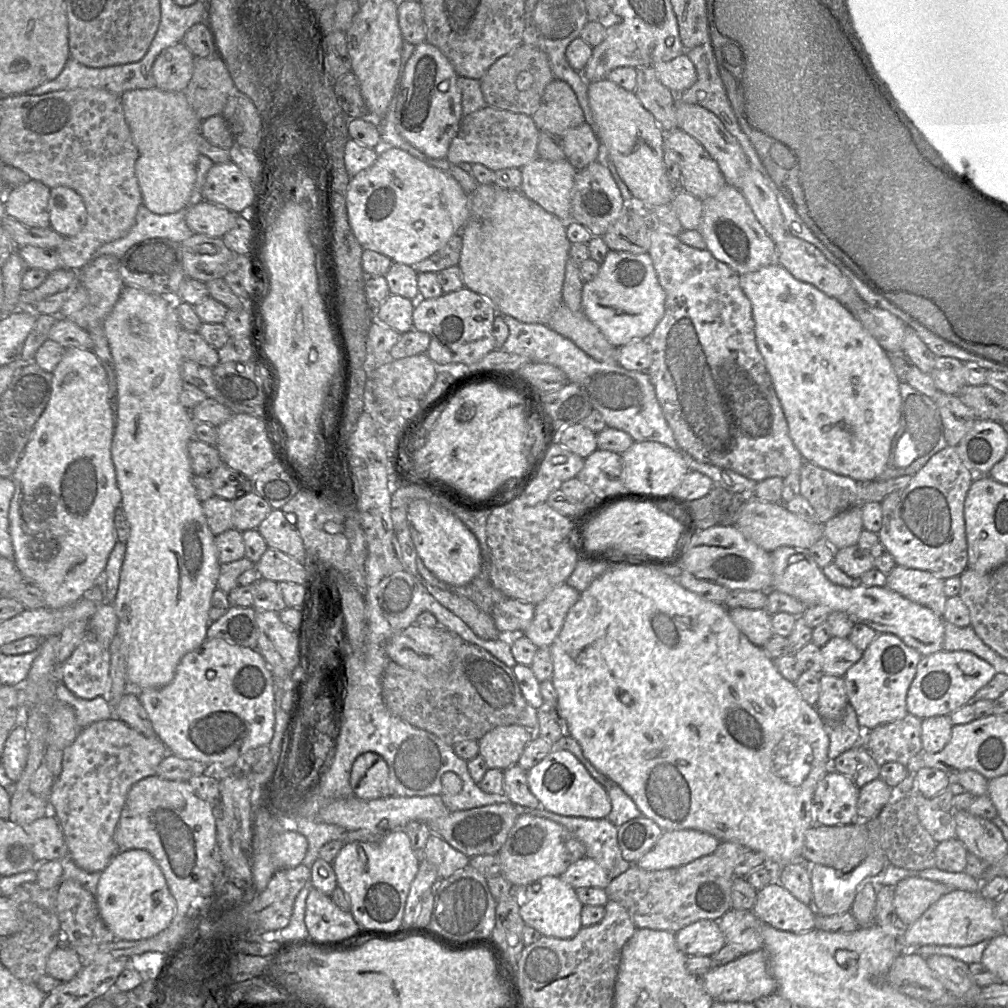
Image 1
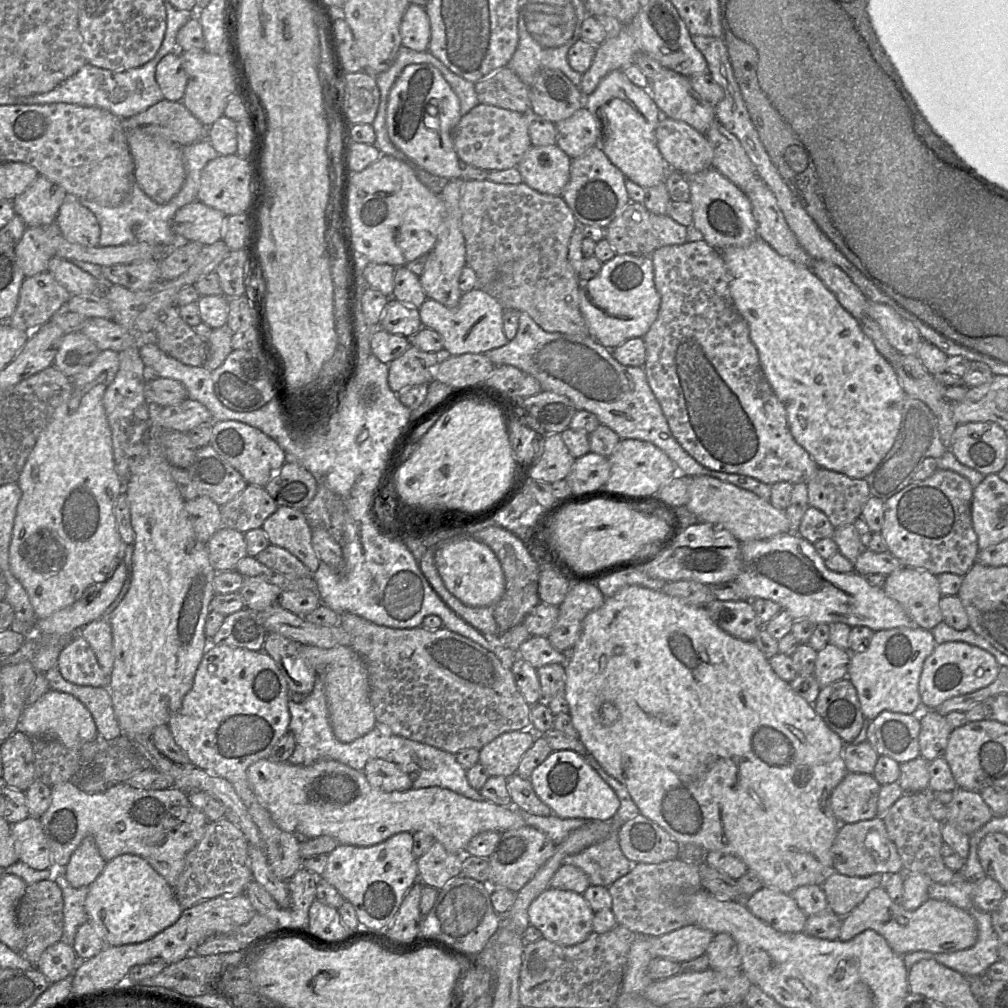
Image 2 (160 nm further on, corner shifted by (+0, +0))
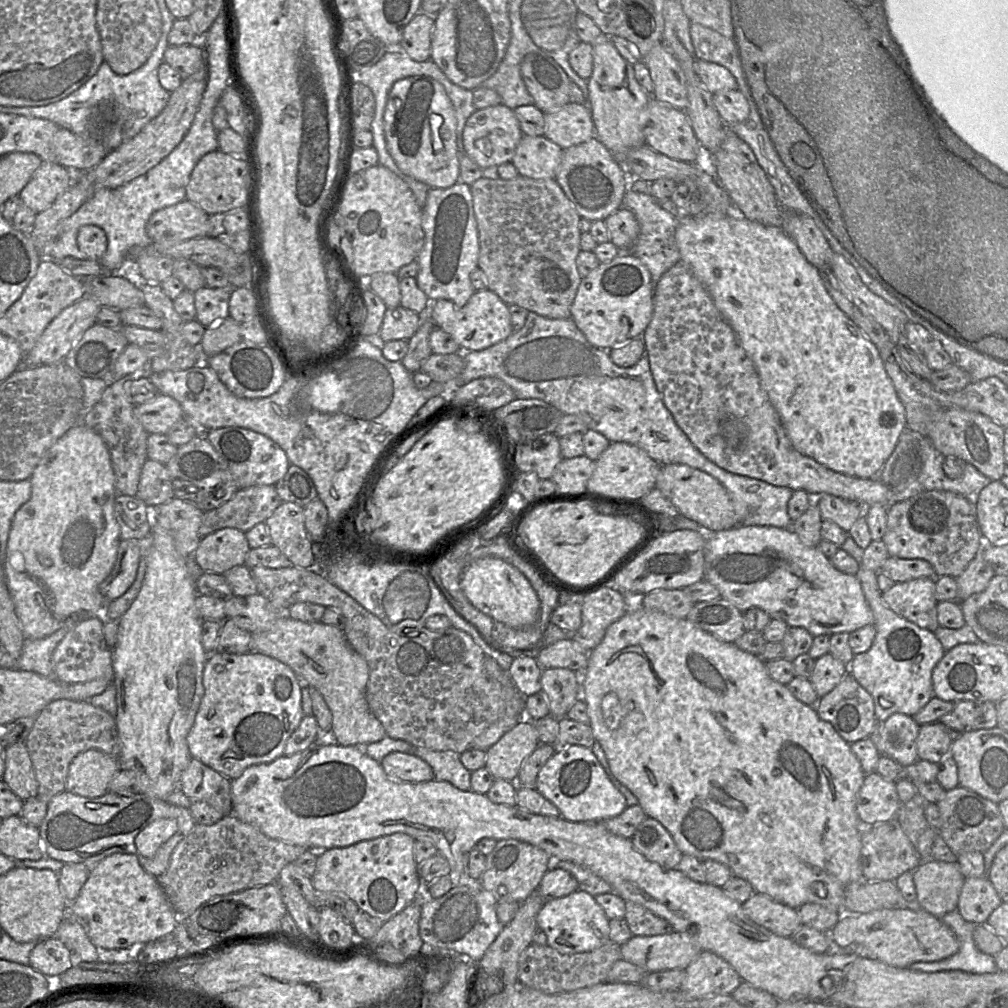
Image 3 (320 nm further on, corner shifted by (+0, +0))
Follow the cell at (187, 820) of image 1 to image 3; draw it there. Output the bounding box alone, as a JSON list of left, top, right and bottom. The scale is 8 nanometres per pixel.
[39,790,195,877]

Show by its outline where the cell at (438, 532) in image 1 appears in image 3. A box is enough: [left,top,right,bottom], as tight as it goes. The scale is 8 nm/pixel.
[462,557,540,628]

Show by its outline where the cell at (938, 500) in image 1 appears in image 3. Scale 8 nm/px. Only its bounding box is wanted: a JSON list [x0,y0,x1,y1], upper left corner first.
[881,490,984,579]

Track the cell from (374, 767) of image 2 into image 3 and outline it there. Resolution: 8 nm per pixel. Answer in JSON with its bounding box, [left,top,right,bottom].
[380,752,434,782]

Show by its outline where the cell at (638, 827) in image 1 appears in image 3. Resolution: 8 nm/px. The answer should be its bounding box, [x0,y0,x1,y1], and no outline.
[630,817,683,869]

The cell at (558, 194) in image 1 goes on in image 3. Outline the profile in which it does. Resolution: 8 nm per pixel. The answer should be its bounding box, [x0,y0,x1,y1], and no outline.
[512,135,563,179]

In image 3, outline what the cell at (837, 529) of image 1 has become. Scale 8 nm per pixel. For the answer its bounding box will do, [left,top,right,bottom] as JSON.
[849,566,945,723]

